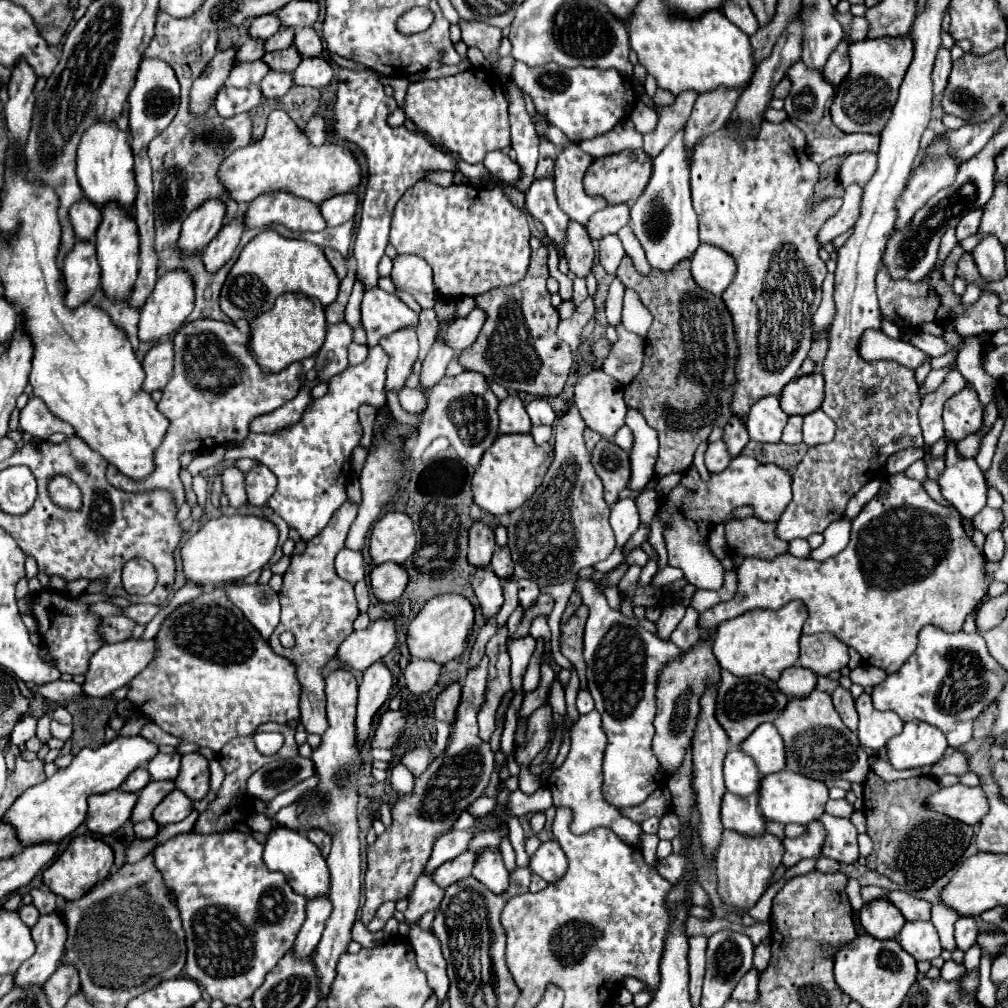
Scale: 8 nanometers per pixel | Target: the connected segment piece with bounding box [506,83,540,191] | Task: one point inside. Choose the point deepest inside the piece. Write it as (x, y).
(523, 139)

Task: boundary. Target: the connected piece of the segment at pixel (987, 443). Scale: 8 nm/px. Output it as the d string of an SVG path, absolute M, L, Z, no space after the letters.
M998 417L992 429L981 441L981 447L978 455L975 457L975 460L982 472L986 472L988 469L990 469L992 458L996 449L996 444L1003 429L1003 425L1004 420Z

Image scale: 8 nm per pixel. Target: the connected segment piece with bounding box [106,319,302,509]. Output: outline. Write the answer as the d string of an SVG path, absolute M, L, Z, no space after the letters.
M198 319L182 325L176 335L174 335L174 377L170 383L164 387L164 395L158 403L158 409L170 419L170 429L156 451L156 471L146 477L144 481L128 481L122 473L116 471L116 467L108 467L106 479L110 485L116 489L122 489L126 493L148 493L154 489L166 489L174 497L176 509L182 507L184 503L184 487L178 477L180 469L180 453L184 451L204 451L212 447L226 445L230 441L242 441L248 435L248 423L262 415L278 409L286 401L294 399L298 389L300 389L300 375L302 375L302 363L292 363L280 373L262 373L260 365L256 365L256 359L252 357L252 351L248 347L250 337L240 333L234 323L224 323L224 321L214 321L214 319Z

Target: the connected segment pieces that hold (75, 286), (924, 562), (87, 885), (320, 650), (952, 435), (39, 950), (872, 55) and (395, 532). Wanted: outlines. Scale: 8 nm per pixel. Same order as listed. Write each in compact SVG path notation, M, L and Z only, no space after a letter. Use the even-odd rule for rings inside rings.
M76 241L74 249L64 259L64 279L66 279L66 303L76 309L94 297L100 287L100 267L96 261L94 243Z
M904 473L886 475L880 493L864 505L860 515L852 521L850 543L836 557L820 563L814 559L798 559L790 553L774 561L744 559L738 567L738 591L730 601L718 603L700 613L698 627L718 627L722 621L738 617L752 609L780 609L788 601L800 599L808 607L808 621L804 633L834 633L844 645L854 647L864 663L896 673L918 645L918 633L924 625L936 625L946 633L962 631L966 615L982 601L988 591L984 581L984 559L974 547L972 539L964 535L960 515L956 509L938 505L920 481Z
M90 835L74 837L60 853L60 857L44 871L44 885L64 901L76 901L76 897L84 897L84 893L88 893L92 885L104 881L110 875L112 865L114 865L114 853L102 839Z
M346 501L334 515L332 521L316 535L312 541L306 543L306 551L302 555L294 555L288 571L284 573L284 585L278 593L282 605L280 625L270 637L270 645L274 653L290 659L298 667L298 679L302 685L300 697L300 721L308 733L324 735L328 729L326 717L326 697L324 697L324 677L322 667L336 655L338 645L354 631L352 623L358 617L354 587L340 579L334 571L334 557L340 549L344 549L346 533L356 519L358 505ZM290 631L296 639L296 645L286 649L280 643L280 633Z
M972 385L952 395L944 403L944 429L950 441L960 441L970 433L976 433L982 423L982 405Z
M60 913L42 915L40 921L32 927L32 937L36 943L36 953L20 965L16 971L16 985L38 983L44 985L46 979L58 969L60 957L64 955L64 941L68 939L68 931L64 929L64 921L60 921Z
M906 35L856 41L850 43L850 59L852 69L834 93L834 103L830 107L832 121L846 133L880 133L892 113L898 87L912 61L912 39Z
M386 513L370 533L370 557L376 565L392 561L402 565L416 547L412 519L406 513Z

